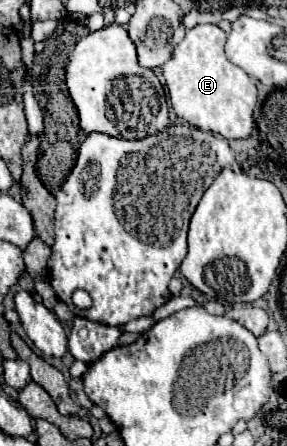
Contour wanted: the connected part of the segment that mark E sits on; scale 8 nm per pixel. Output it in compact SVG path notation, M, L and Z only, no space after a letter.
M197 24L195 28L187 30L187 36L183 42L179 42L173 50L173 56L163 66L163 76L167 80L169 100L175 110L175 114L189 122L191 126L197 126L201 130L209 130L213 134L221 134L223 138L249 138L253 132L255 120L253 120L253 108L257 102L257 86L251 76L247 76L239 66L231 64L223 52L225 44L225 32L215 24Z

